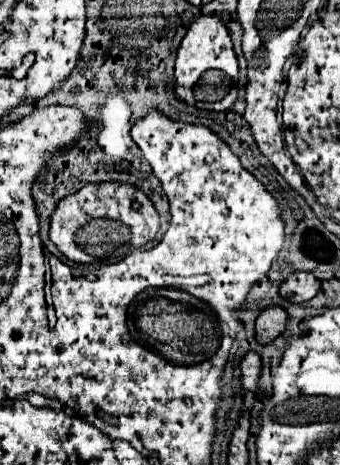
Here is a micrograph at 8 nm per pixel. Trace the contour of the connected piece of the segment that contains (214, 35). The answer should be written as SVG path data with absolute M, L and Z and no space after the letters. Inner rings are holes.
M200 16L198 20L194 20L190 24L190 28L188 28L184 40L181 41L178 52L176 52L174 76L176 76L176 82L174 82L176 100L180 100L188 106L198 106L198 110L208 110L208 112L224 112L234 104L234 100L238 96L238 92L234 88L239 76L238 60L236 60L233 42L230 40L230 32L218 16ZM206 70L222 70L224 74L228 74L232 80L232 90L220 102L212 102L212 104L210 102L198 102L196 104L196 100L192 98L192 88Z

